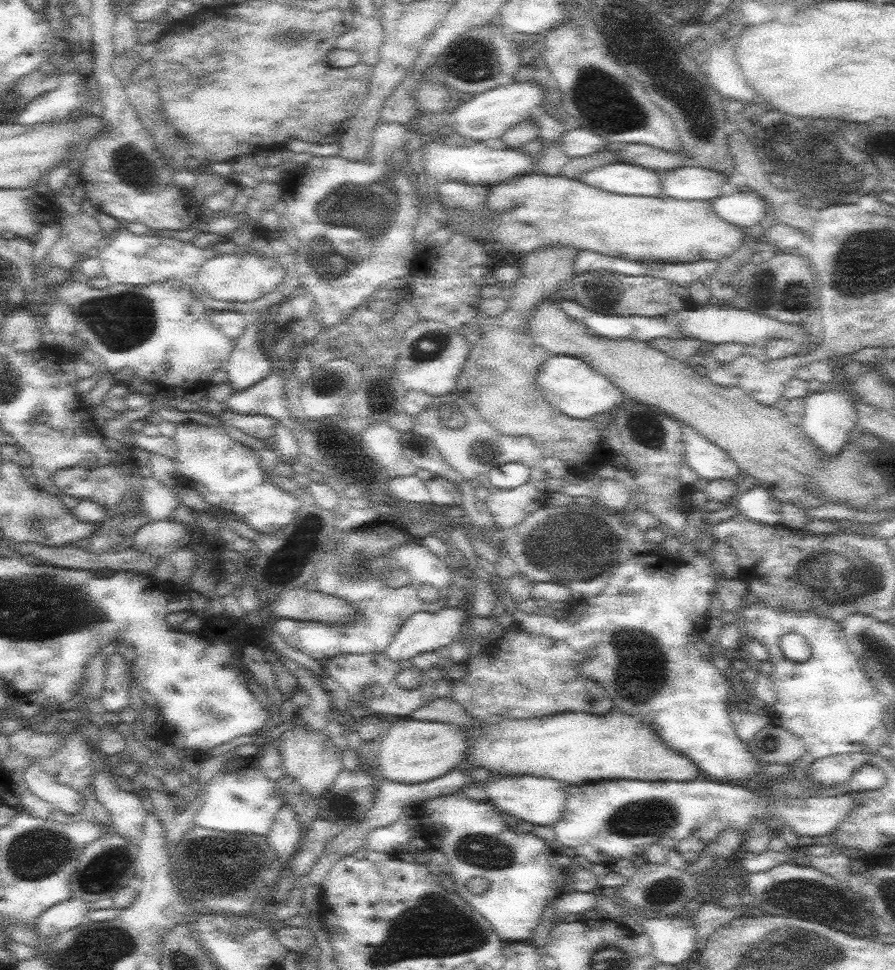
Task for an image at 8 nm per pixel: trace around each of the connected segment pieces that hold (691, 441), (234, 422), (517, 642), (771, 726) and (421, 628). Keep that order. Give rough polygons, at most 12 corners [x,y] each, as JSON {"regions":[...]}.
{"regions":[[[683,424],[685,465],[708,482],[743,480],[727,454]],[[266,414],[218,415],[236,427],[265,442],[275,437],[279,421]],[[499,630],[454,679],[483,724],[610,713],[564,639]],[[770,722],[748,743],[769,764],[793,764],[805,742]],[[444,607],[410,616],[386,647],[404,662],[445,652],[471,609]]]}

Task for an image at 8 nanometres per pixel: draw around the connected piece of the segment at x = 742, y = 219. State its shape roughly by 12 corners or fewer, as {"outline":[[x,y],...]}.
{"outline":[[752,190],[712,201],[714,212],[742,230],[763,224],[768,202]]}

